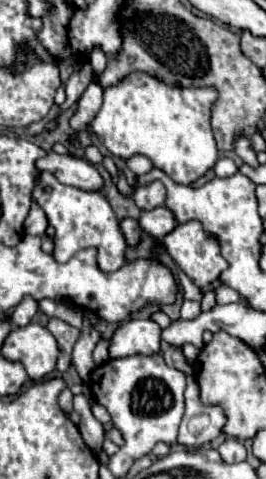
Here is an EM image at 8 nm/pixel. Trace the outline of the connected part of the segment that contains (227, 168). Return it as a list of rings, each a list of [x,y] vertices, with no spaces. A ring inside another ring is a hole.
[[[219,159],[217,161],[217,165],[215,165],[215,175],[217,177],[229,177],[229,175],[233,175],[237,171],[237,165],[231,161],[231,159]]]

